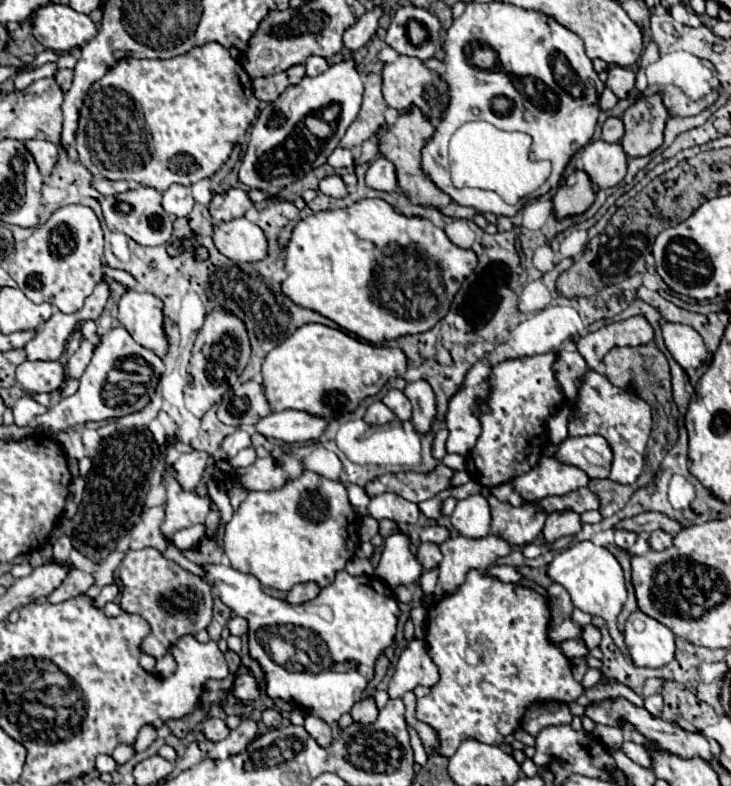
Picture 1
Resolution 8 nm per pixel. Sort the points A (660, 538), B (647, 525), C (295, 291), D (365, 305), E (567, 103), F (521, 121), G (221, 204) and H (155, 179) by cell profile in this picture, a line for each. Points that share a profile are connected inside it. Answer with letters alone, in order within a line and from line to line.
A
B
C D
E F
G
H

